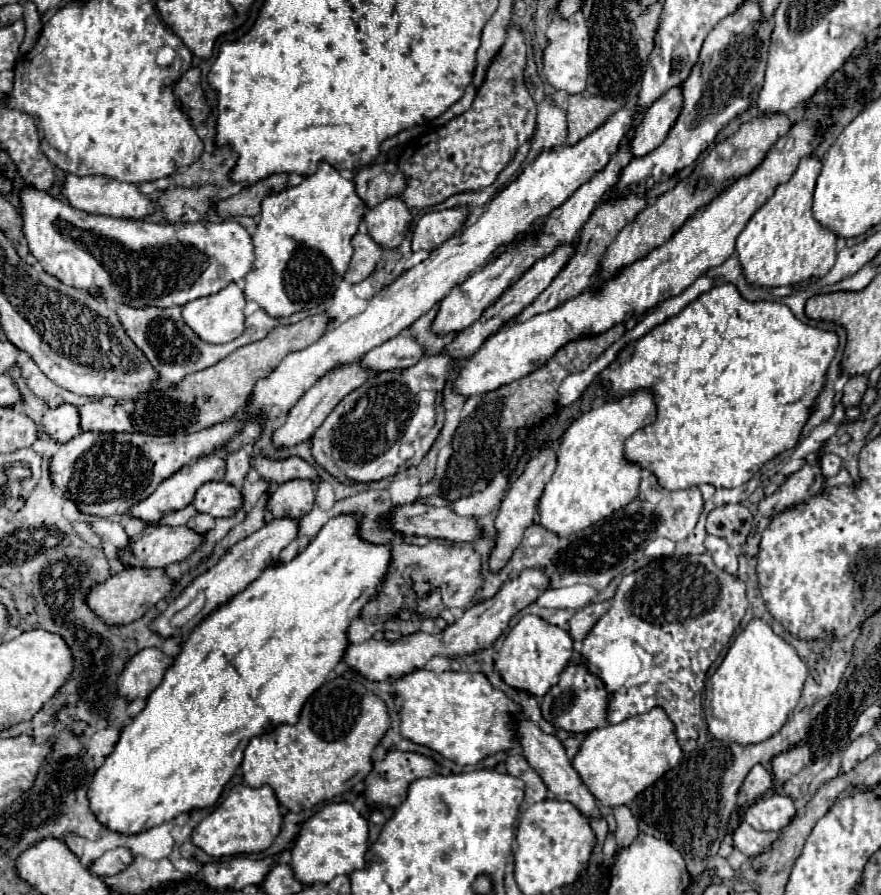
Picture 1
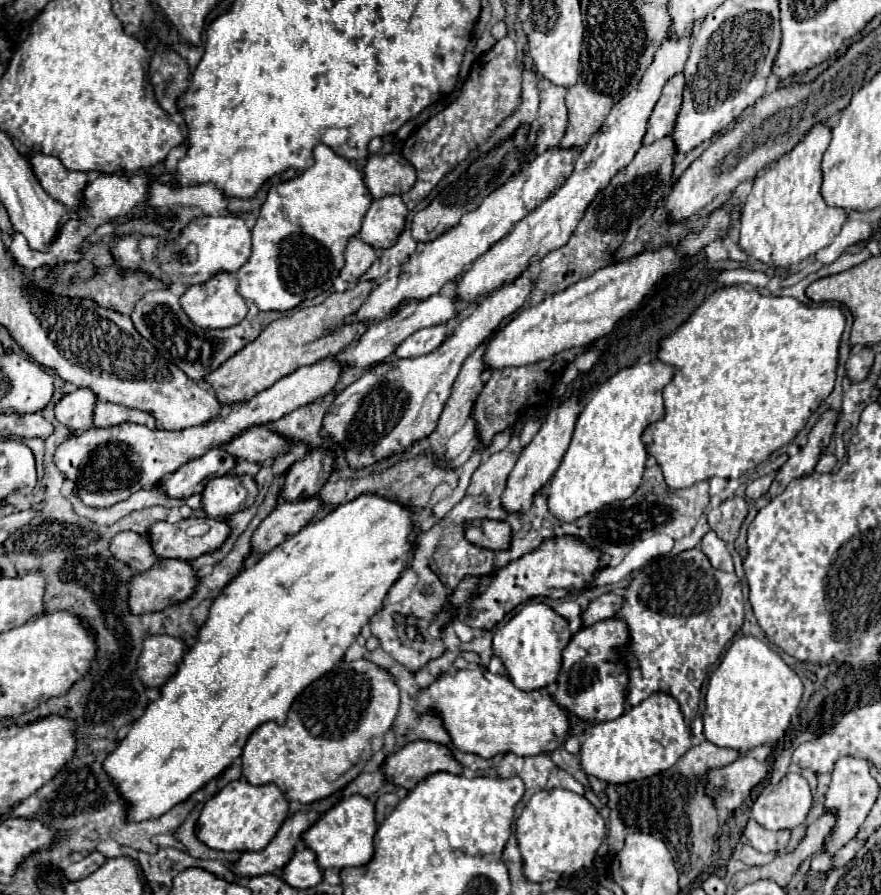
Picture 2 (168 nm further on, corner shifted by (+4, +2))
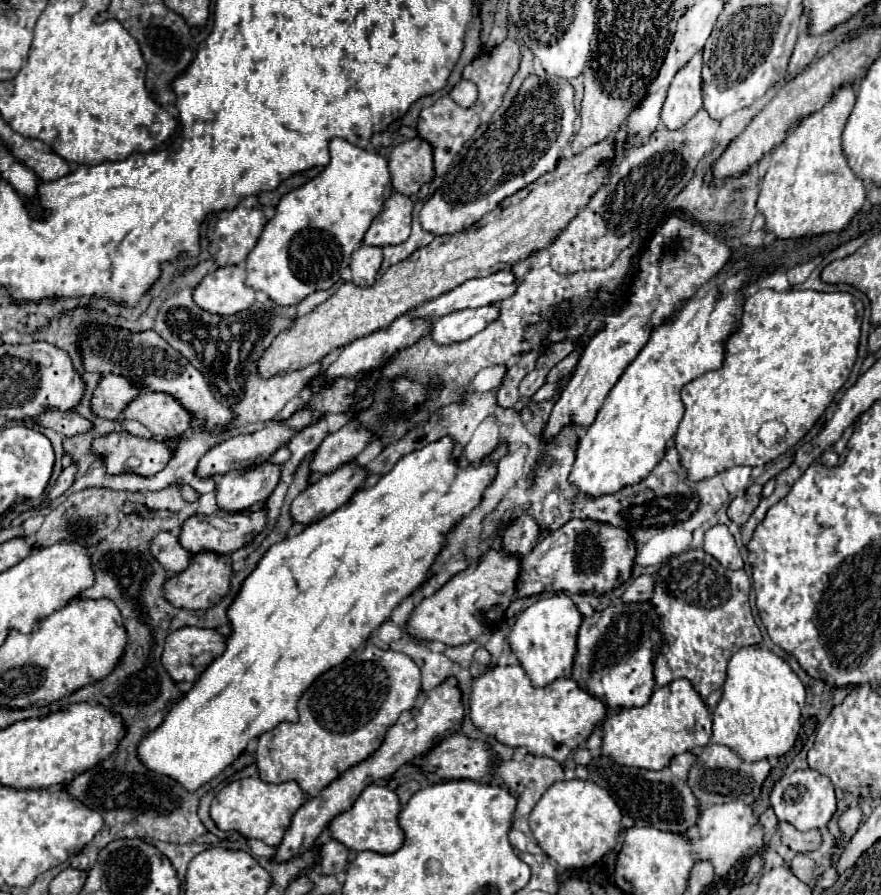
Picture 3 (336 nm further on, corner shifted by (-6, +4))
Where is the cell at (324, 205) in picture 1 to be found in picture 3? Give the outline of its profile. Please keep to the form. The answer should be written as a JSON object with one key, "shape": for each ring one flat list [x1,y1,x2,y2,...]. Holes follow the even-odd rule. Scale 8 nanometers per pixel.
{"shape":[[333,138,329,142,329,152,331,162,317,178,281,198,275,218,267,222,257,246,247,256,247,286,265,292,281,306,299,304,309,294,331,288,341,278,341,270,349,266,351,254,361,246,371,220,381,212,383,202,393,194,391,172,383,154,353,146,343,138]]}

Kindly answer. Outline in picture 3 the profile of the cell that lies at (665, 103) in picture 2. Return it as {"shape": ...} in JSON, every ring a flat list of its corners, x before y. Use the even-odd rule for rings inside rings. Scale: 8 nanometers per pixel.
{"shape":[[699,50,673,78,667,98,661,110,661,122,675,130,683,126,701,106,703,106,703,90,701,90,701,66,703,52]]}

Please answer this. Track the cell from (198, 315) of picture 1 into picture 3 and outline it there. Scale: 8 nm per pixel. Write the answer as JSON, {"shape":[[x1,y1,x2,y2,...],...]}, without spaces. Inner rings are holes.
{"shape":[[221,266,199,282,193,300,207,312,231,316,253,306,255,290,245,284,243,266]]}

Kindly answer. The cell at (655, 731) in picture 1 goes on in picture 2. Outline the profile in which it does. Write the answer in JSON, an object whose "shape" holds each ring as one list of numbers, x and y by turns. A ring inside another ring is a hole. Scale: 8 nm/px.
{"shape":[[657,692,619,718,593,724,583,734,579,752,581,770,605,784,627,784,669,770,691,748,691,732,673,696]]}

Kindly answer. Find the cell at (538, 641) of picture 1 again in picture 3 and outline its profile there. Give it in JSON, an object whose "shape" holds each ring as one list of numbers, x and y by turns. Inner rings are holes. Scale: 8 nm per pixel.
{"shape":[[567,594,541,598,517,618,515,626,509,632,509,644,535,686,543,688,553,680,571,674,573,658,577,654,577,630,581,622,583,616]]}

